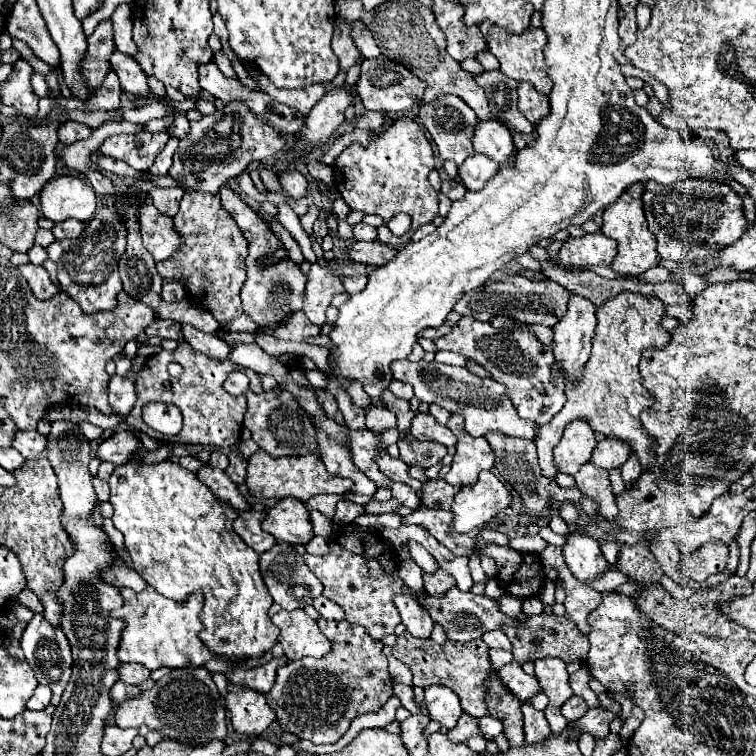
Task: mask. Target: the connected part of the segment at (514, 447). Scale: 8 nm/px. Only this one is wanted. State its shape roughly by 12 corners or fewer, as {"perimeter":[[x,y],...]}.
{"perimeter":[[487,432],[495,474],[539,514],[579,504],[577,488],[541,476],[535,442]]}

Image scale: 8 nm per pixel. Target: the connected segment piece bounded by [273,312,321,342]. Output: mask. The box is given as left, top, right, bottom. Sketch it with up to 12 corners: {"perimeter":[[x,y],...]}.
{"perimeter":[[305,312],[295,314],[287,326],[275,330],[275,338],[303,342],[319,336]]}

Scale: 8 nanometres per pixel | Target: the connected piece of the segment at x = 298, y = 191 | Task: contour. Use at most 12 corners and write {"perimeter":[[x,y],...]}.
{"perimeter":[[299,172],[279,176],[283,190],[293,198],[307,194],[307,180]]}

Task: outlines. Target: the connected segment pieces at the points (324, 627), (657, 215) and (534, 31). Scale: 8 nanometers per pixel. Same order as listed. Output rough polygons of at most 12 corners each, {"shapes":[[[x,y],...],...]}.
{"shapes":[[[317,620],[323,658],[277,668],[285,732],[335,744],[393,696],[383,644]],[[647,182],[645,216],[663,260],[693,268],[747,230],[727,184]],[[489,28],[489,52],[501,72],[549,94],[543,28],[507,34]]]}

